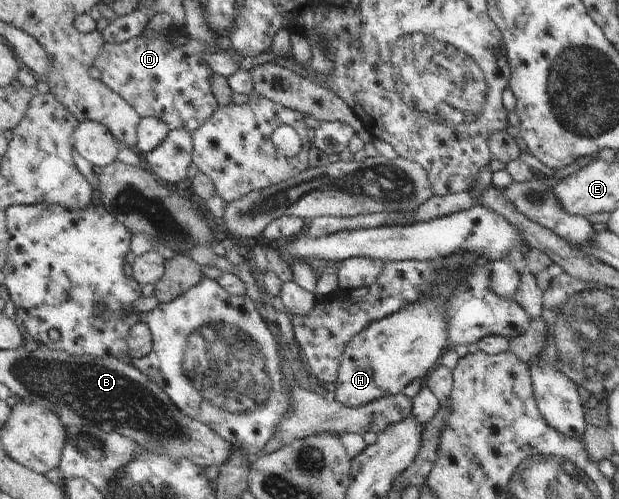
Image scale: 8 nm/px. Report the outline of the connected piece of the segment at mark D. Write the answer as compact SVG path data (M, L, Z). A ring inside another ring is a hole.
M171 31L154 39L148 39L142 33L126 42L105 43L94 66L99 68L101 80L134 106L143 118L158 117L169 125L170 130L188 129L193 132L200 129L219 108L212 91L214 71L204 61L204 55L227 47L225 42L212 47L196 39L174 35Z

